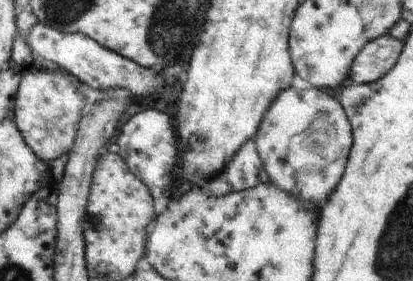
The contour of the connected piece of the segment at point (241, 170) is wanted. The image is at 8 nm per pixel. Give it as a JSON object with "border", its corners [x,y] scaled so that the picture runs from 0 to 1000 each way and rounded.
{"border":[[[608,491],[552,573],[547,594],[542,594],[535,637],[562,665],[562,680],[581,683],[613,669],[630,651],[625,623],[634,598],[634,569]]]}

